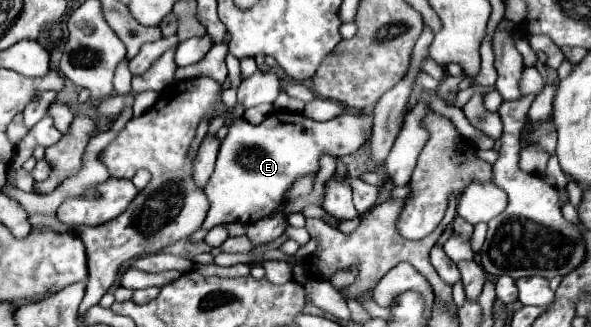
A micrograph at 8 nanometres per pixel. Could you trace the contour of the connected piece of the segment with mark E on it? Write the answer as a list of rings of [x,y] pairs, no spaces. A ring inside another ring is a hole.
[[[274,112],[256,126],[244,118],[236,120],[222,140],[214,172],[204,188],[210,210],[202,226],[210,230],[226,222],[254,224],[262,220],[280,204],[282,194],[296,178],[318,172],[318,160],[324,152],[332,156],[356,152],[372,132],[373,117],[373,113],[365,116],[342,114],[328,122],[316,122],[298,112],[280,112],[280,118]]]

